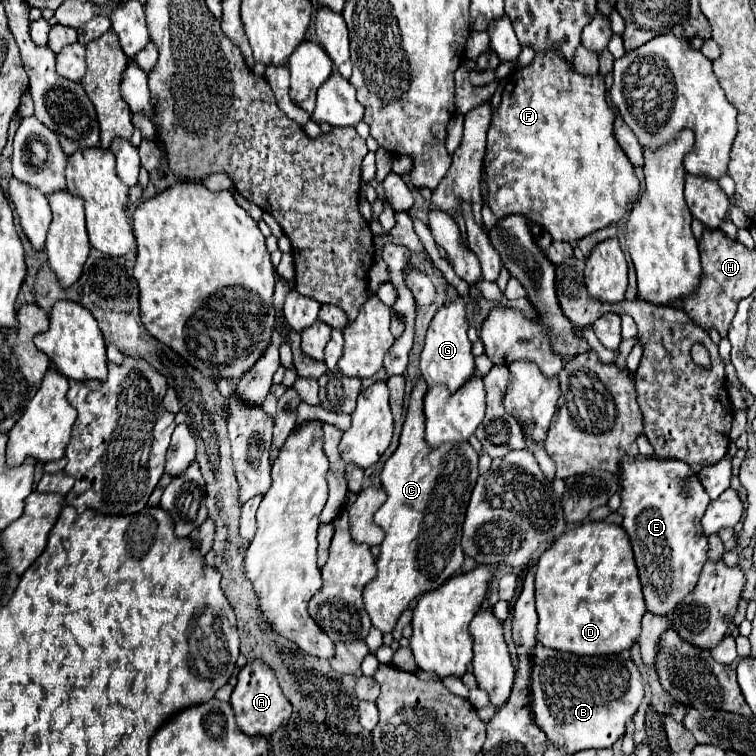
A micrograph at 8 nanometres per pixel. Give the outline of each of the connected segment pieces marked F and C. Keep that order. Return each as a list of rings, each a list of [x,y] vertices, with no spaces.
[[[538,52],[532,60],[532,64],[528,64],[522,70],[514,70],[508,76],[508,82],[502,90],[502,100],[498,110],[492,114],[492,126],[488,130],[488,146],[486,146],[486,158],[484,158],[484,170],[486,170],[486,186],[488,186],[488,196],[486,202],[490,206],[490,210],[494,212],[496,218],[504,218],[510,214],[520,214],[524,216],[528,222],[540,224],[554,240],[562,240],[562,242],[574,242],[580,240],[600,228],[606,228],[608,224],[616,224],[622,214],[626,212],[626,208],[632,206],[632,202],[636,200],[636,196],[640,194],[640,182],[634,174],[634,168],[628,160],[628,156],[624,154],[624,150],[620,148],[620,144],[614,138],[614,110],[608,106],[606,102],[606,84],[604,84],[604,76],[602,74],[594,74],[594,76],[582,76],[580,72],[576,72],[576,68],[572,68],[568,62],[564,62],[564,58],[560,58],[554,52]]]
[[[418,378],[410,392],[400,446],[386,460],[380,474],[388,500],[374,514],[374,522],[384,528],[386,538],[380,544],[380,556],[376,560],[378,574],[364,588],[364,606],[372,624],[382,632],[392,632],[400,614],[414,598],[428,592],[428,588],[442,586],[450,576],[460,572],[464,562],[464,552],[460,546],[462,522],[478,478],[478,452],[468,442],[448,446],[442,444],[438,448],[426,446],[426,392],[426,382]]]

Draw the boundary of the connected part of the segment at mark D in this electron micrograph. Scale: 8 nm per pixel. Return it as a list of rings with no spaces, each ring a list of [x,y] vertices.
[[[584,522],[562,534],[536,564],[536,640],[554,650],[598,656],[628,650],[646,612],[628,534],[622,526]]]

